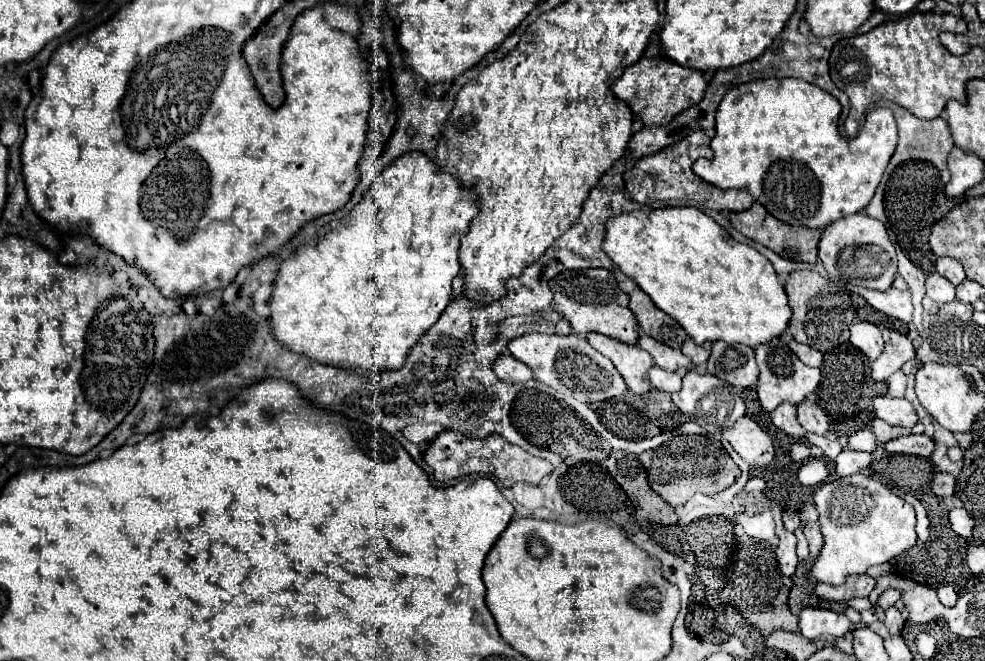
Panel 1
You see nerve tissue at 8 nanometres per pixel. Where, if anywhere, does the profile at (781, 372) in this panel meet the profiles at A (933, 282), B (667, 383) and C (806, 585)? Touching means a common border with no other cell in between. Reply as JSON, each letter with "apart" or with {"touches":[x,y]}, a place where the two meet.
{"A":"apart","B":"apart","C":"apart"}

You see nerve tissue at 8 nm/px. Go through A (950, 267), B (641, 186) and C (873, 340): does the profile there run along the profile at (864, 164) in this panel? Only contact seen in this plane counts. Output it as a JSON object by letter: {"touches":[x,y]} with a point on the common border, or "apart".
{"A":"apart","B":{"touches":[711,183]},"C":"apart"}

